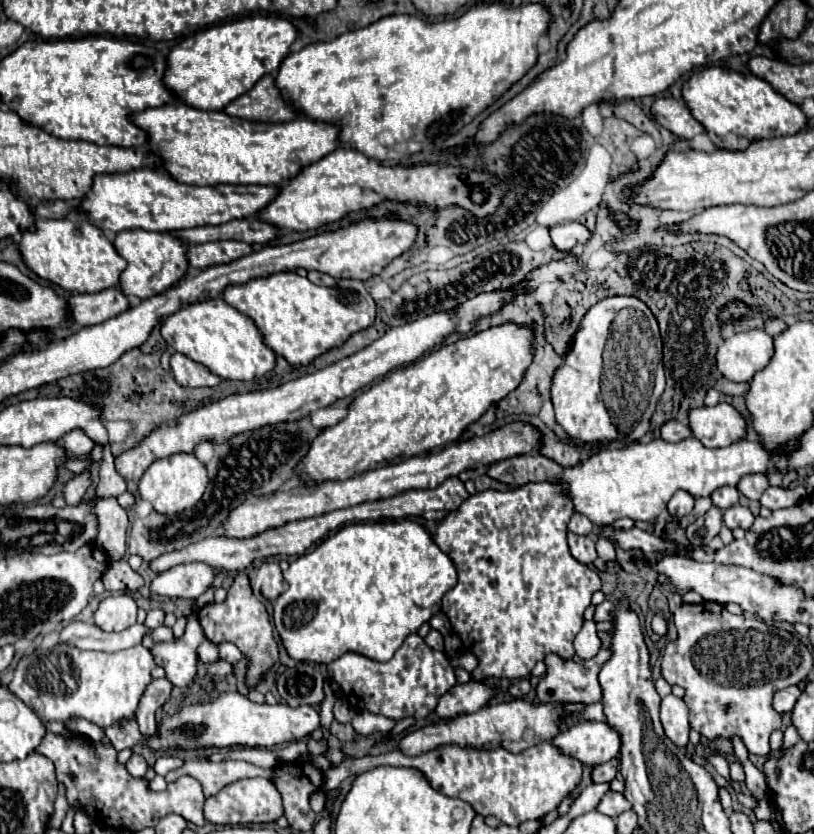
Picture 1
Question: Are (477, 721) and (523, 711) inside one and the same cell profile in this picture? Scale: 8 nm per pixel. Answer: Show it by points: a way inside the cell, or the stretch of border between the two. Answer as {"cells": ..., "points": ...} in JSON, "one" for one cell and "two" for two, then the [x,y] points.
{"cells":"one","points":[[517,705]]}

